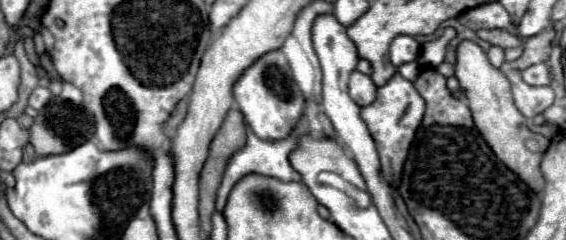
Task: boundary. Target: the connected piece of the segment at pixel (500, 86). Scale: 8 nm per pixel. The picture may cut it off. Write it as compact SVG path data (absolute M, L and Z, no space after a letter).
M462 41L456 47L456 79L460 81L460 87L466 91L468 107L474 117L474 125L482 133L484 141L490 145L490 149L496 153L496 157L510 167L522 181L528 183L532 191L542 191L544 189L544 177L540 171L540 161L544 157L542 151L542 137L536 133L526 131L526 117L518 113L512 93L510 93L510 81L506 81L506 75L492 67L486 53L482 51L480 45L474 41Z

